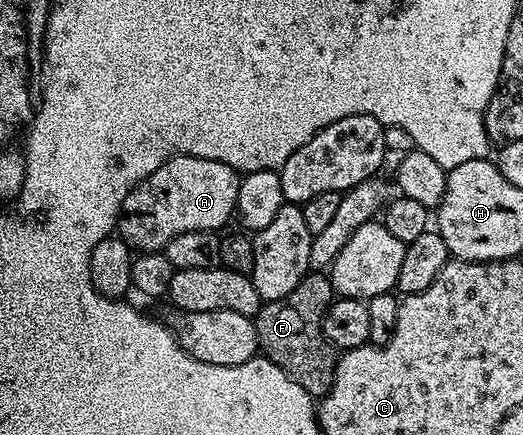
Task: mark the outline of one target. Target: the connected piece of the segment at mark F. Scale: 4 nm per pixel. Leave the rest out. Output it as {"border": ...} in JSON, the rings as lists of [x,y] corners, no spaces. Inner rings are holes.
{"border":[[[311,272],[288,296],[280,296],[280,300],[265,303],[254,318],[254,327],[258,333],[258,349],[270,362],[274,362],[288,377],[296,380],[300,388],[304,388],[310,397],[318,400],[327,394],[334,379],[336,351],[322,331],[322,318],[326,314],[327,305],[334,301],[336,295],[329,277],[322,272]]]}

